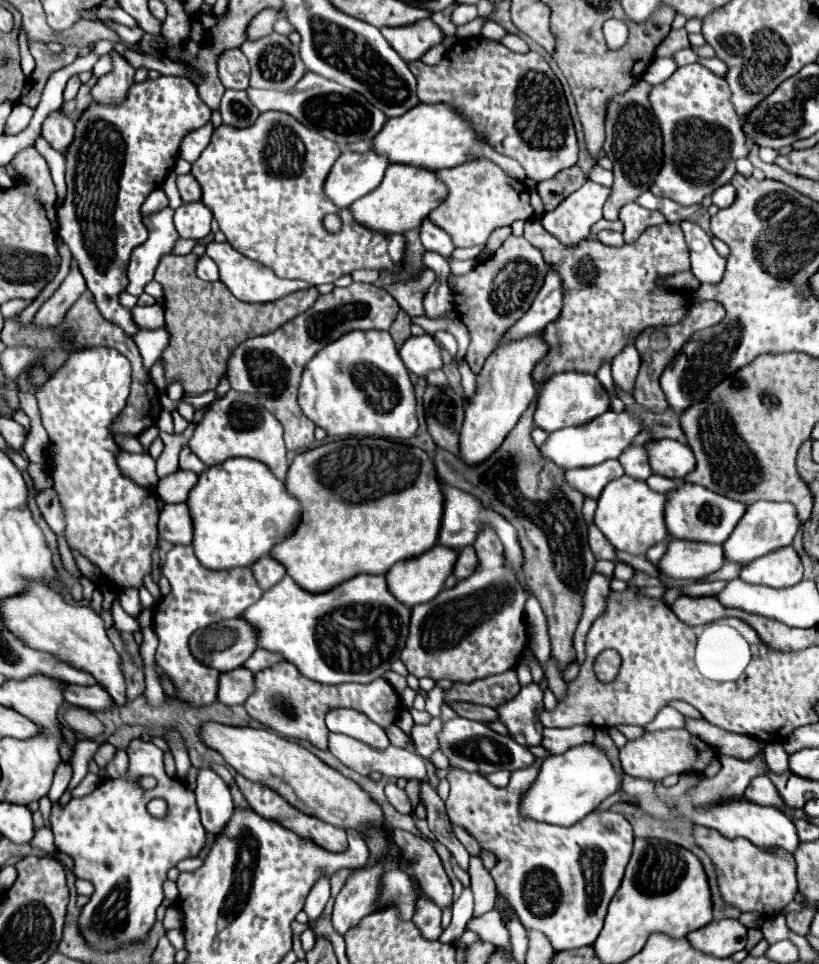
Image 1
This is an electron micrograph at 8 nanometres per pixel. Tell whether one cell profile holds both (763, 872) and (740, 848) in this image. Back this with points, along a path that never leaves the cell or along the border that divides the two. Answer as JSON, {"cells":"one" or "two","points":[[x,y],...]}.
{"cells":"one","points":[[746,865]]}

